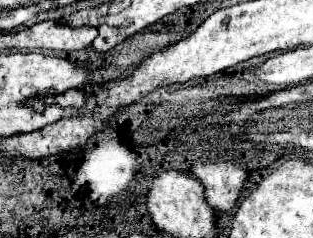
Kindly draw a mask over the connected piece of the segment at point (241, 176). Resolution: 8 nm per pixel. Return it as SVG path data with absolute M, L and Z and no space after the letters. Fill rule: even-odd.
M233 161L195 163L191 173L203 183L209 205L221 213L231 213L247 181L247 173Z

